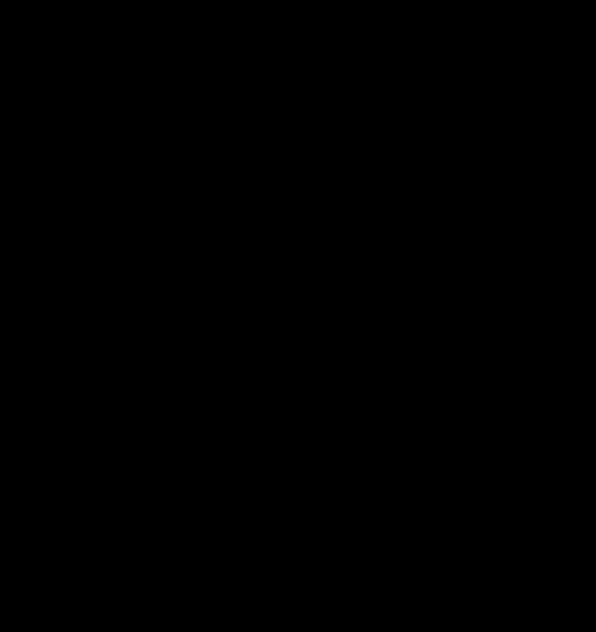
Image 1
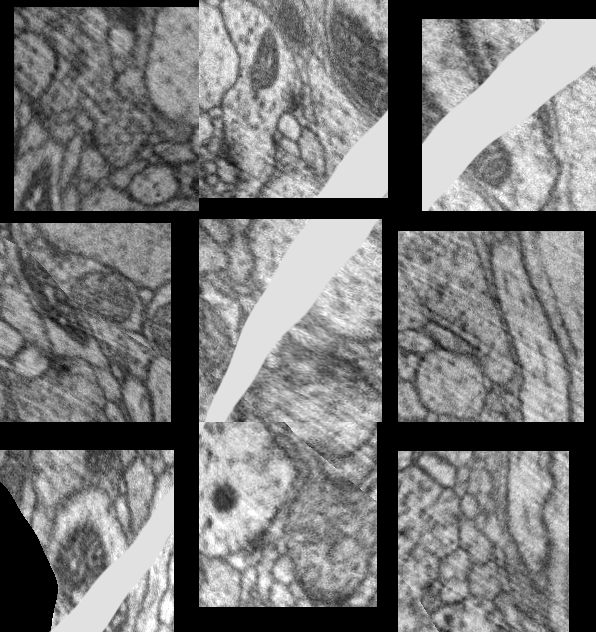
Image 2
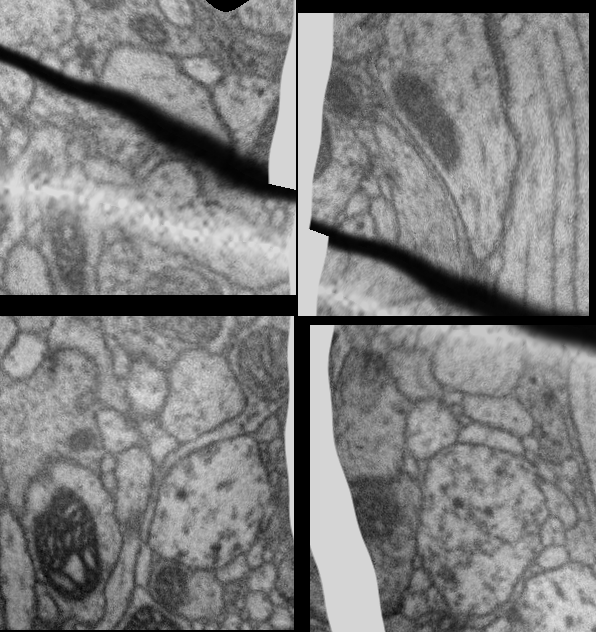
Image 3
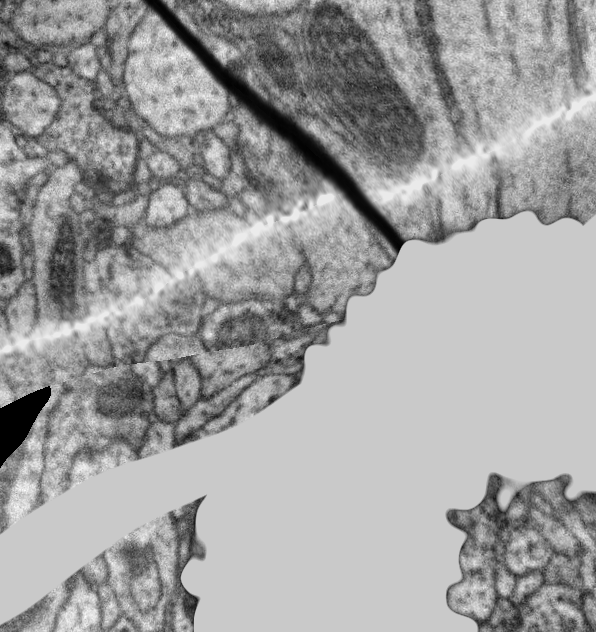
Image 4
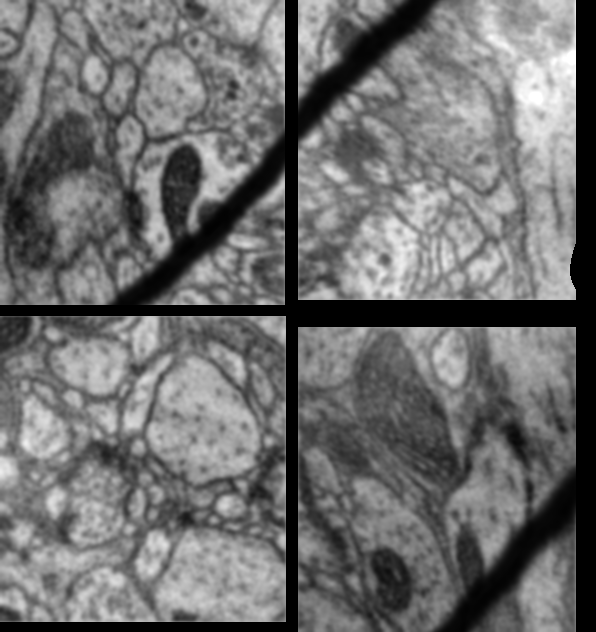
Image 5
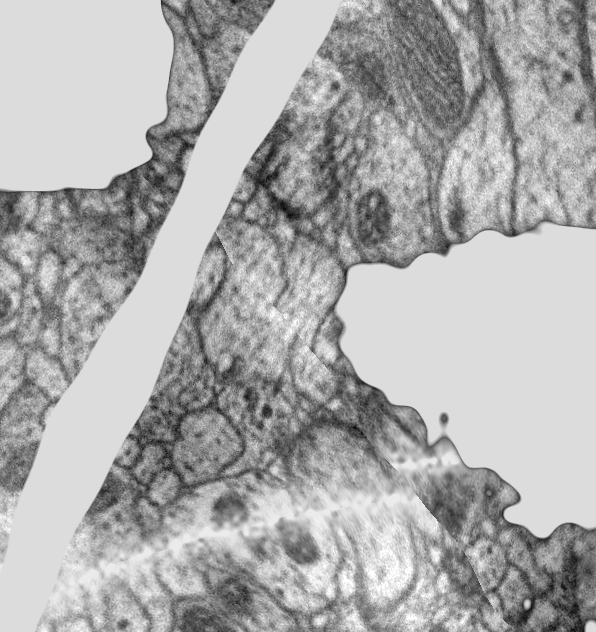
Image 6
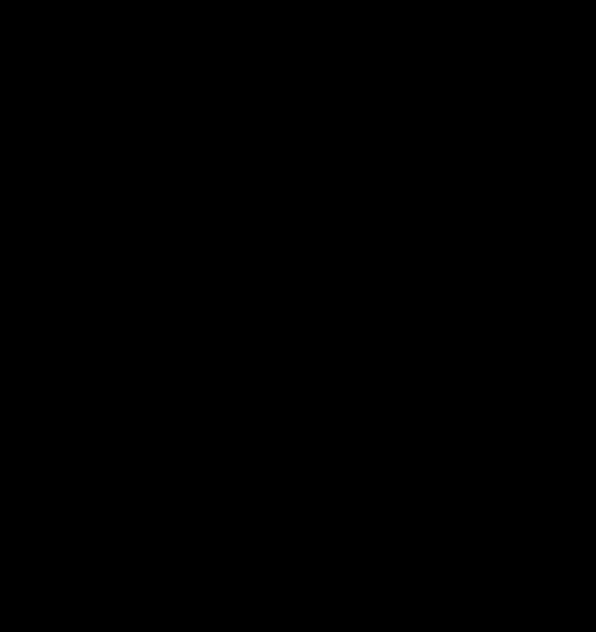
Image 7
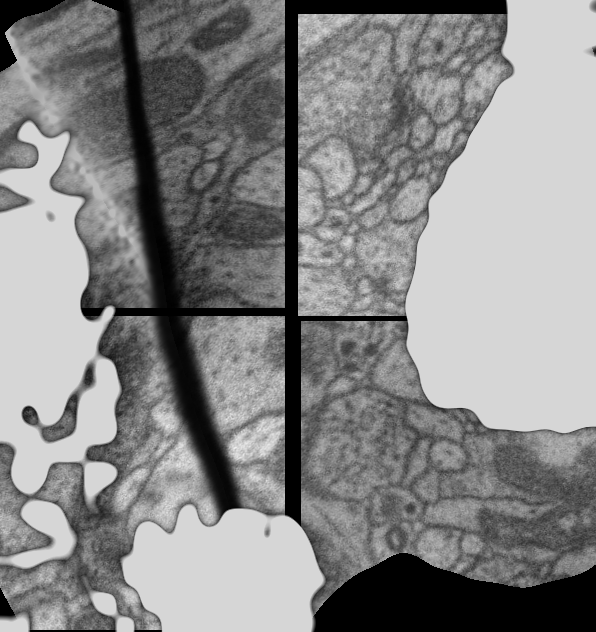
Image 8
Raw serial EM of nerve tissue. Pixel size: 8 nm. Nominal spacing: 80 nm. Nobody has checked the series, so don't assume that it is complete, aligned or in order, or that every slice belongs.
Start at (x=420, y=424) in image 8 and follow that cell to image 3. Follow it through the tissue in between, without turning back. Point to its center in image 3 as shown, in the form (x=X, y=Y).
(x=135, y=468)

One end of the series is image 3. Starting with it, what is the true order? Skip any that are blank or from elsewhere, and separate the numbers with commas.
3, 2, 4, 6, 5, 8

